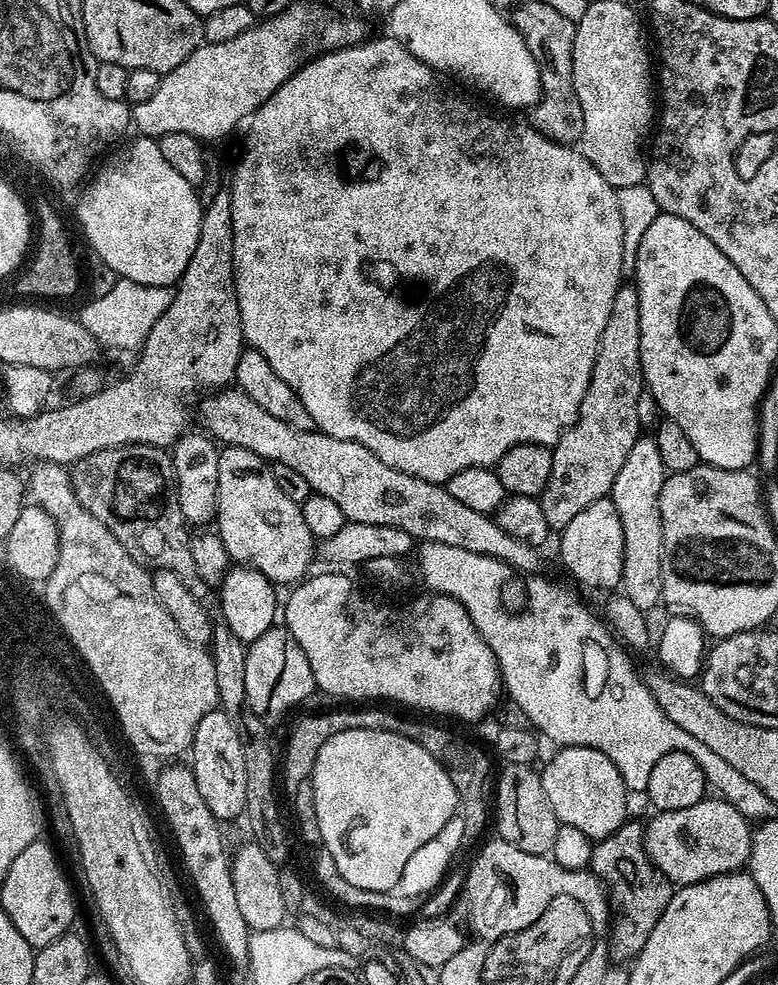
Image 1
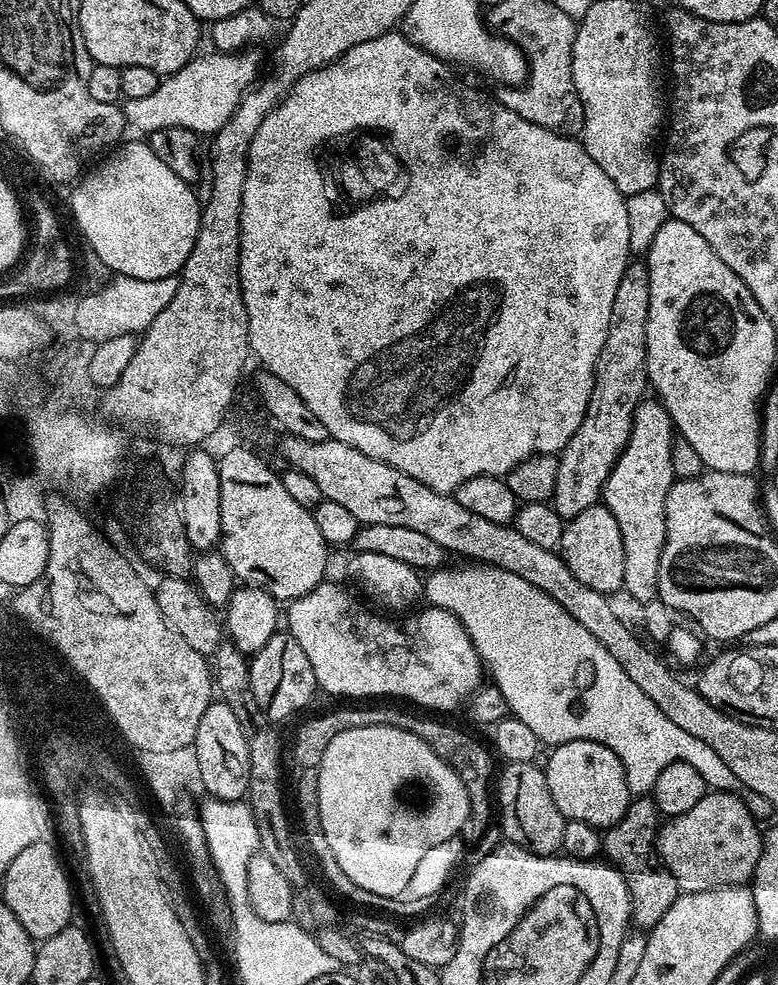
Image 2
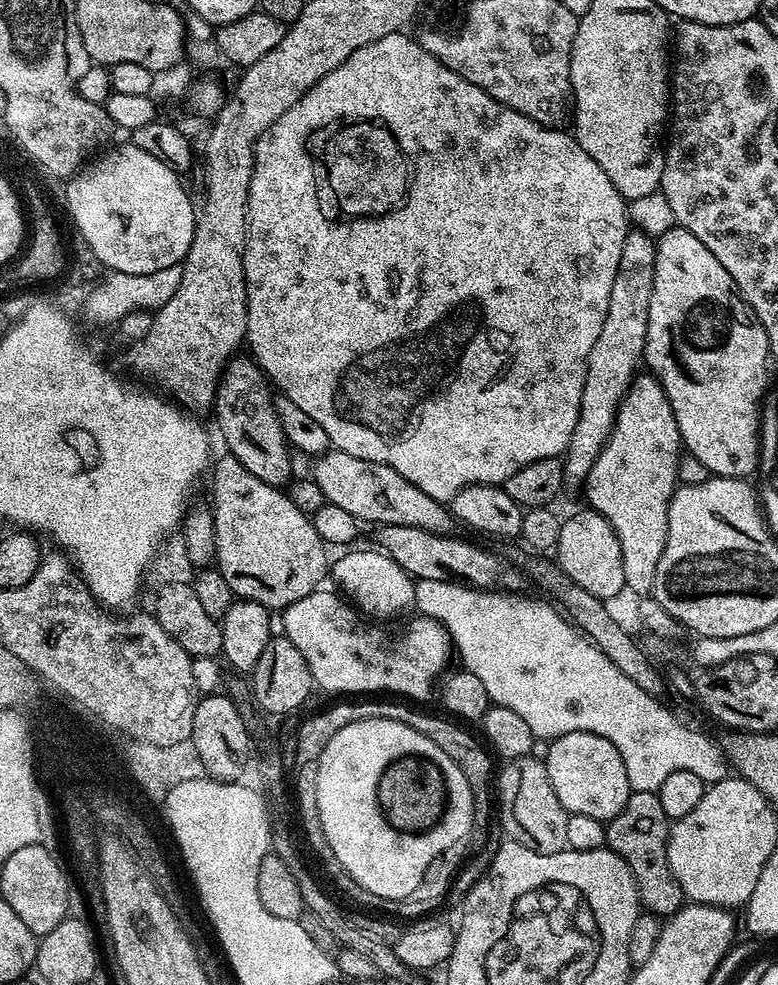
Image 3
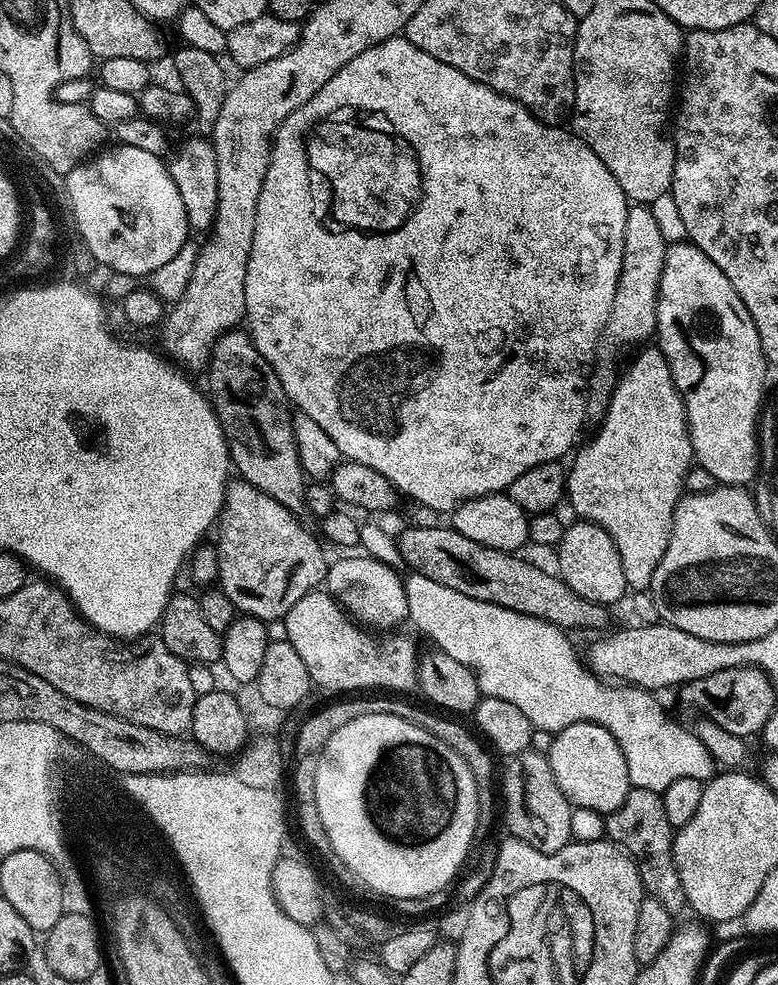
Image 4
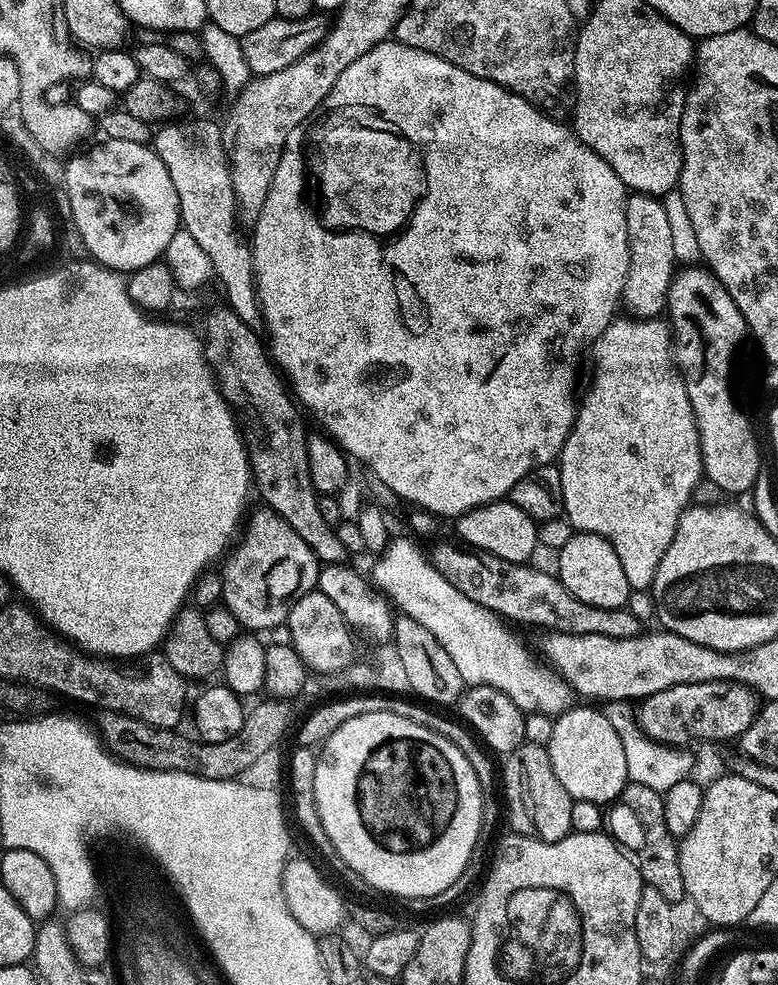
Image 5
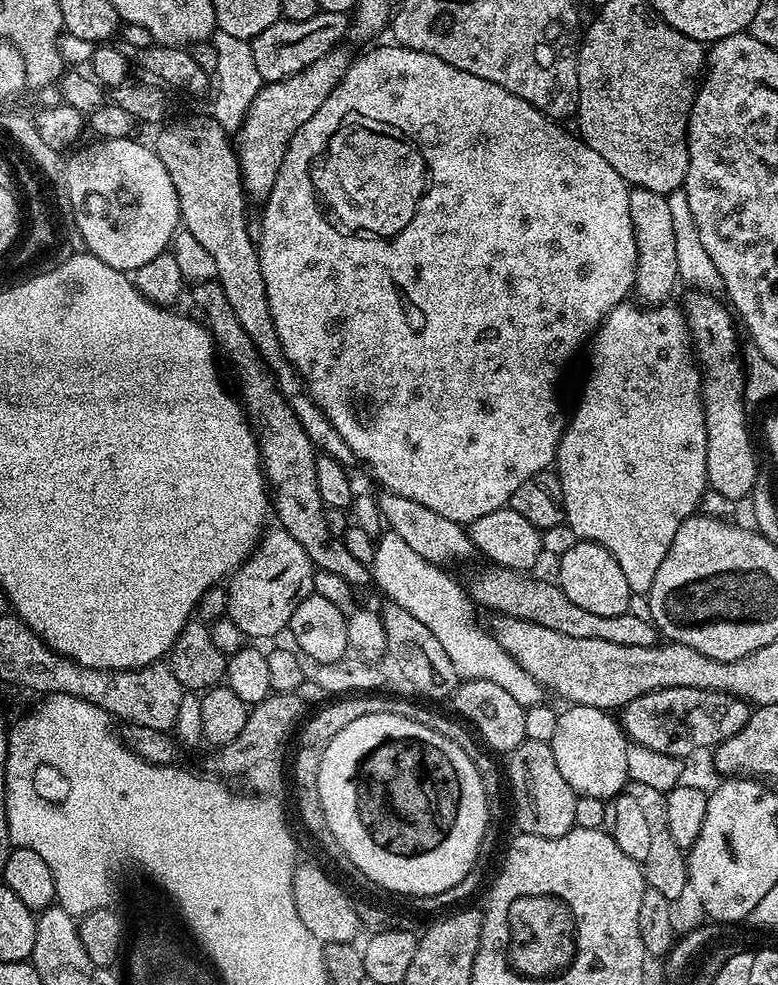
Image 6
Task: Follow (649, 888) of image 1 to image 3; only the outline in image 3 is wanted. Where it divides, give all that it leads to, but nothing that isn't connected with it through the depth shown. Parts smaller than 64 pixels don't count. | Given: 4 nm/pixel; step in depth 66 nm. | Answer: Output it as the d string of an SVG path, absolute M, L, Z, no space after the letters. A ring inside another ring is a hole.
M633 792L629 796L624 809L614 819L607 821L607 847L630 866L636 879L636 889L640 895L641 905L652 915L661 918L673 916L684 907L686 897L682 886L678 886L678 878L670 870L670 862L666 854L670 821L662 810L659 795L654 792Z

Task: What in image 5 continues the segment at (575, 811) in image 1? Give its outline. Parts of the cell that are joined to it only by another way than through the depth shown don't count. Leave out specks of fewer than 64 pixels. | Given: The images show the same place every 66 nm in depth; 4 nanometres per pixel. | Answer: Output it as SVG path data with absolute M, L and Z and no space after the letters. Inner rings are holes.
M569 707L567 712L553 719L554 734L550 734L550 742L546 745L550 766L558 782L566 786L566 794L570 794L573 800L585 800L601 806L611 805L620 797L625 784L629 783L622 738L618 738L618 730L610 726L610 718L606 718L599 707L576 707Z

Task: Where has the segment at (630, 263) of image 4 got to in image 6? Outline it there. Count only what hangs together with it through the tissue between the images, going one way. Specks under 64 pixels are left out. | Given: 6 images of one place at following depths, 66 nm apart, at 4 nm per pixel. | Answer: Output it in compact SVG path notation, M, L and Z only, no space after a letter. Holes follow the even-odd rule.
M632 188L630 198L630 222L636 239L636 287L634 296L641 305L655 306L665 303L678 285L678 253L674 242L674 225L671 220L668 198L654 190Z

